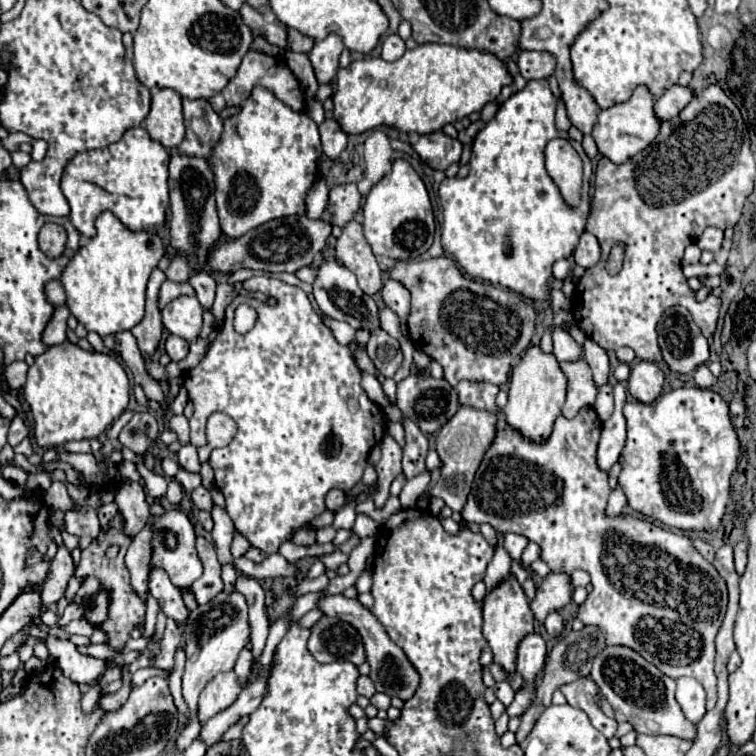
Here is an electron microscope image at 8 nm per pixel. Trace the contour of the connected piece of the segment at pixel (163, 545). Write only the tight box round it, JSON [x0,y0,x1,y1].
[151,509,203,587]

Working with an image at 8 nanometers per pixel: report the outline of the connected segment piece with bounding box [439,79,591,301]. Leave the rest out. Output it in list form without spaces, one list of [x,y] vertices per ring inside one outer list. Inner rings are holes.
[[[547,79],[529,81],[527,87],[513,93],[499,107],[497,115],[477,133],[469,175],[465,179],[445,179],[439,187],[439,199],[445,213],[441,227],[441,245],[445,253],[455,257],[459,267],[473,279],[481,277],[493,285],[499,283],[531,301],[547,301],[551,297],[551,265],[557,259],[571,257],[575,243],[585,231],[589,213],[587,187],[591,159],[585,155],[581,143],[575,143],[567,133],[555,127],[555,107],[557,99]],[[555,137],[571,141],[573,149],[579,151],[583,159],[583,201],[577,207],[567,205],[545,169],[545,145]]]

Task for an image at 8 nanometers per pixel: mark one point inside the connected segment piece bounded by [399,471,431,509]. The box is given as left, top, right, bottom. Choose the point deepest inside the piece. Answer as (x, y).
(416, 486)

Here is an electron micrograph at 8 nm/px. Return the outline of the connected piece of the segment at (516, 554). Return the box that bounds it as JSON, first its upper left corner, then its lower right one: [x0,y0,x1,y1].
[505,533,529,561]

